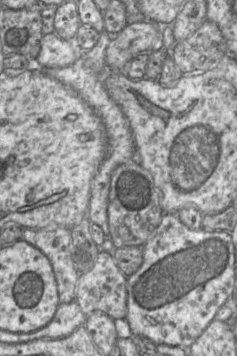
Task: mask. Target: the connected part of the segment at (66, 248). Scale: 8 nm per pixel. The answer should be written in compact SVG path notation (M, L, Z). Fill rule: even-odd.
M66 227L24 228L22 239L49 259L57 282L59 303L75 300L80 274L72 257L71 230Z

